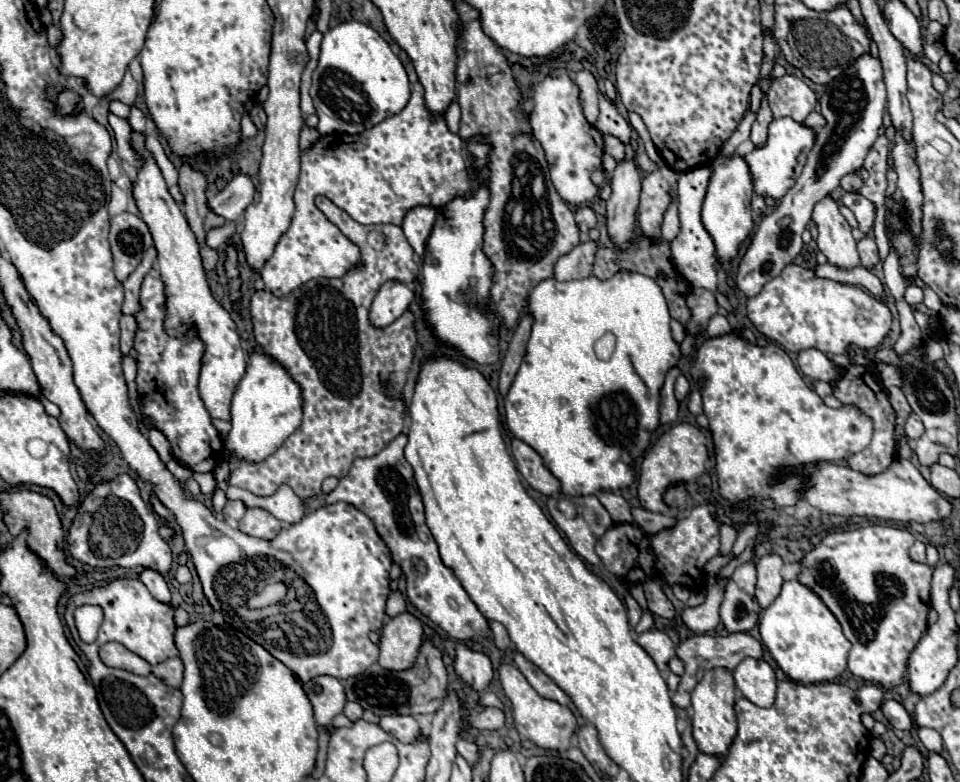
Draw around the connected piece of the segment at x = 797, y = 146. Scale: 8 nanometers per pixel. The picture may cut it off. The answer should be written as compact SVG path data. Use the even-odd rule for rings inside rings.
M778 118L770 122L766 144L760 148L760 158L754 168L754 182L756 180L760 182L760 196L764 198L770 196L774 200L780 200L786 194L786 190L794 186L792 174L794 174L796 158L798 154L808 154L808 150L812 150L812 142L814 142L814 130L804 128L792 118Z

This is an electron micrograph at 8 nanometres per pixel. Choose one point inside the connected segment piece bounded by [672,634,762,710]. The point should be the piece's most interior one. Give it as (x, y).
(702, 653)

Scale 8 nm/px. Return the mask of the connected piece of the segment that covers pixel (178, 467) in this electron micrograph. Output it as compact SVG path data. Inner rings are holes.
M170 460L170 462L168 462L168 470L172 470L172 474L174 474L182 484L192 476L192 470L190 470L190 468L186 468L184 464L176 462L176 460Z

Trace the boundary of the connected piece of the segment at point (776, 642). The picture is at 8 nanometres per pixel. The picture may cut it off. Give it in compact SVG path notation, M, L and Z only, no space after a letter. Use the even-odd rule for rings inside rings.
M784 582L780 596L762 610L760 616L760 636L762 644L776 660L780 670L794 682L800 684L820 684L832 682L846 670L846 660L852 644L842 634L840 624L834 614L800 582Z

